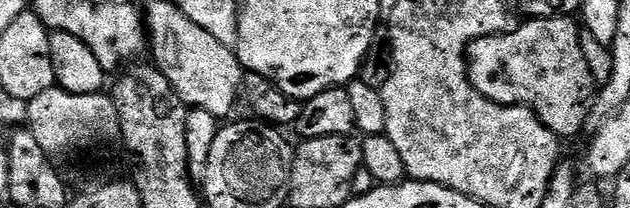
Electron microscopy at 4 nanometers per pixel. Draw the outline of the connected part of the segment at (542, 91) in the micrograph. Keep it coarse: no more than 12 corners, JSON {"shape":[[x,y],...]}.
{"shape":[[569,16],[466,48],[472,86],[530,108],[560,138],[596,85]]}

